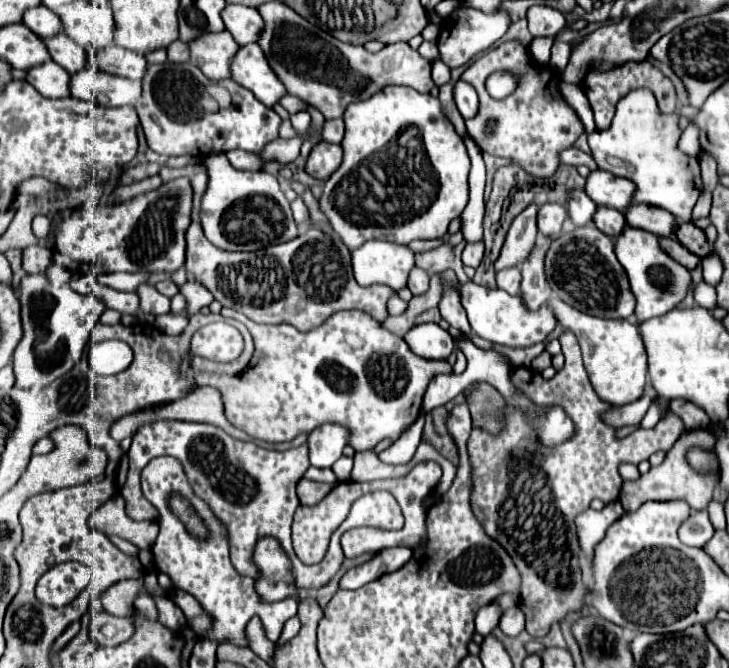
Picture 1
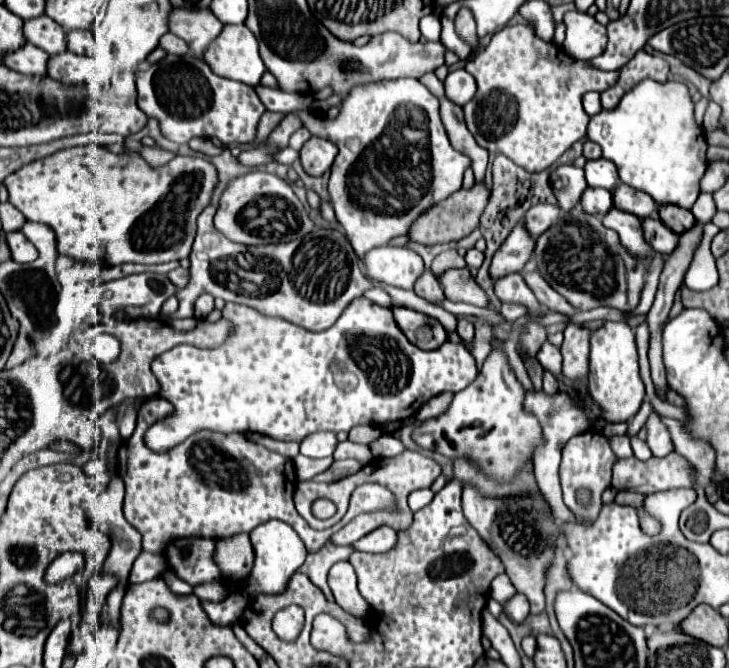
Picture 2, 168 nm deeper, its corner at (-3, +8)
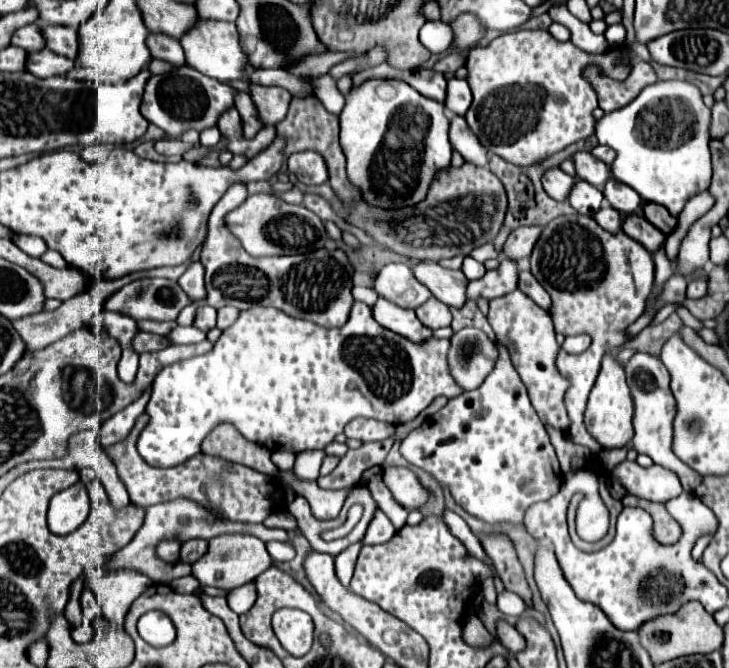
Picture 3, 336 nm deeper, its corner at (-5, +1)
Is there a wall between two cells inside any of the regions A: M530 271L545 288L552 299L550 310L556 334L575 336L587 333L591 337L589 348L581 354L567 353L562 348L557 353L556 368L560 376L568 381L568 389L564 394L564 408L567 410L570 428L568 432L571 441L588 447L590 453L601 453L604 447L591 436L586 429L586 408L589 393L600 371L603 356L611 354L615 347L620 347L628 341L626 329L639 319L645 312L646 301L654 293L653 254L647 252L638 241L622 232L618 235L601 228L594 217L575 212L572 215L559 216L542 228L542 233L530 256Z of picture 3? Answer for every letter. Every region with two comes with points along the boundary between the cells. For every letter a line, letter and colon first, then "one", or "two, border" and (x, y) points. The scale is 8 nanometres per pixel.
A: one

